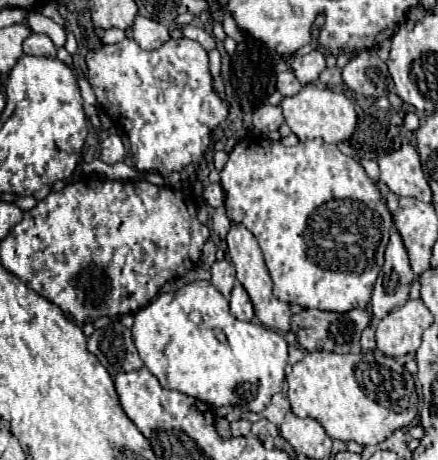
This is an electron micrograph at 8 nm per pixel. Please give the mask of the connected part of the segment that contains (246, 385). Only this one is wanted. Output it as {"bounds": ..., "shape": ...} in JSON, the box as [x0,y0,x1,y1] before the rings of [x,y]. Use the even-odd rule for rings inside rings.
{"bounds":[131,281,285,413],"shape":[[[193,281],[175,293],[159,295],[135,313],[131,332],[143,365],[163,387],[205,401],[211,407],[231,405],[259,413],[283,389],[285,337],[263,325],[235,319],[229,313],[227,299],[209,281]],[[191,309],[199,309],[205,315],[203,325],[189,321]]]}

